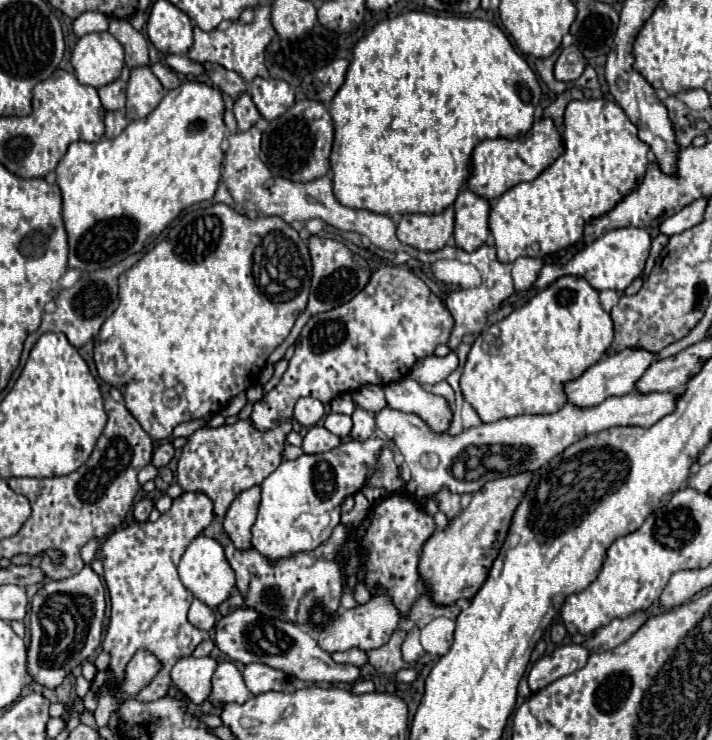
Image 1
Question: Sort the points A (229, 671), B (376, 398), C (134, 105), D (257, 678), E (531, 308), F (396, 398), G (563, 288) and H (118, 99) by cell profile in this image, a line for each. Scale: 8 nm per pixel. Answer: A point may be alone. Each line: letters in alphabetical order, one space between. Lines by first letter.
A
B
C
D
E G
F
H

